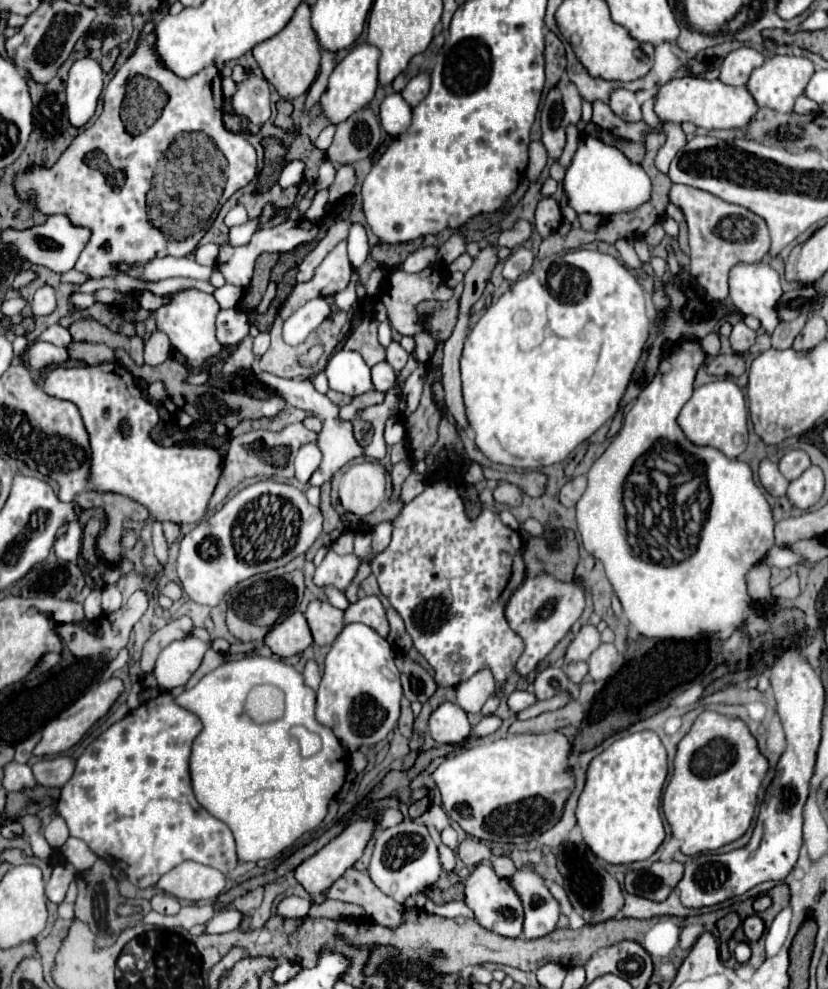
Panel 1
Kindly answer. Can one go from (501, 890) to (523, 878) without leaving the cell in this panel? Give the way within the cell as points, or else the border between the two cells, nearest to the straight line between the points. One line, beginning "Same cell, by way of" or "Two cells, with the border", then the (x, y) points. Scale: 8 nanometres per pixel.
Two cells, with the border (509, 879), (509, 882), (512, 884), (513, 890), (516, 890), (516, 893), (520, 896), (521, 902), (524, 906), (525, 919), (522, 936)

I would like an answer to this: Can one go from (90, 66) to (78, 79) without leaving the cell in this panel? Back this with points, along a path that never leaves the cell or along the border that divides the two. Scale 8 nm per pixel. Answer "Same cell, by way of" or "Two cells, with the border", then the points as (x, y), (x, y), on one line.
Same cell, by way of (84, 73)

